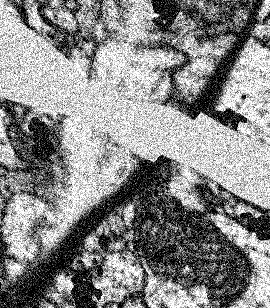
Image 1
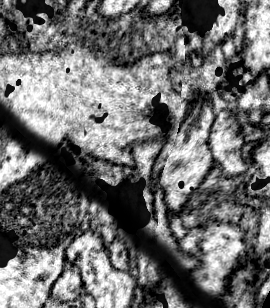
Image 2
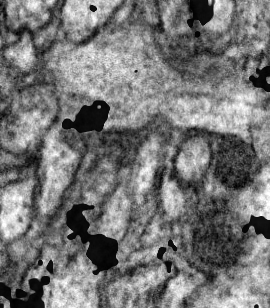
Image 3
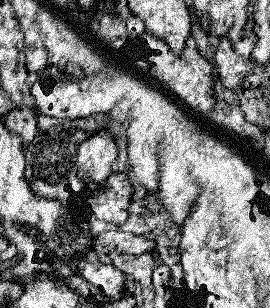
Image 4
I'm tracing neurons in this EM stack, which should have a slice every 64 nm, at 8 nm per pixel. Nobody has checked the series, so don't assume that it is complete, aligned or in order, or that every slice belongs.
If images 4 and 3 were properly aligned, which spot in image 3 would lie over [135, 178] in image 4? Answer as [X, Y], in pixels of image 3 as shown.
[154, 181]

